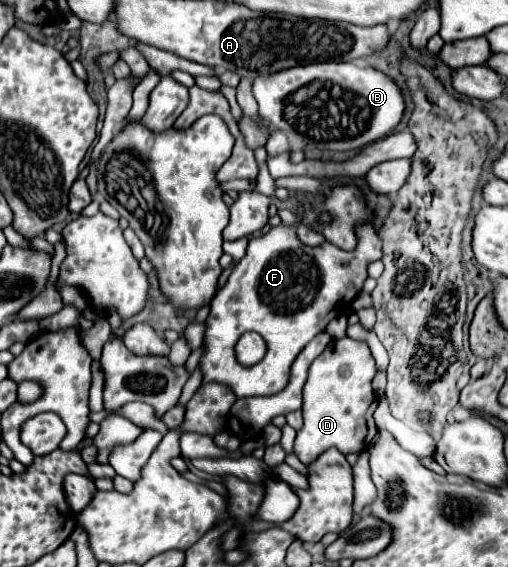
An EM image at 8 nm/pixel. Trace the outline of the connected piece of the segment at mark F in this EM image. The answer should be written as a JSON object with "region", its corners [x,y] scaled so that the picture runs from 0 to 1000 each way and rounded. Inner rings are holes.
{"region":[[[594,360],[583,374],[583,392],[575,399],[551,395],[524,409],[512,420],[492,420],[484,451],[461,469],[457,483],[449,487],[449,497],[425,515],[425,522],[413,533],[413,554],[406,564],[406,586],[402,586],[402,621],[394,631],[394,656],[398,674],[429,674],[449,681],[465,702],[488,702],[488,698],[535,698],[547,695],[571,667],[571,646],[583,635],[583,628],[594,621],[594,614],[630,586],[642,582],[646,568],[661,561],[673,550],[673,540],[709,519],[717,494],[720,494],[720,469],[736,459],[752,455],[752,427],[744,420],[744,409],[736,395],[705,395],[701,399],[701,437],[681,444],[654,427],[634,427],[630,434],[602,434],[587,423],[583,402],[594,388],[594,377],[614,367],[610,360]],[[480,586],[508,586],[524,603],[524,628],[500,642],[500,646],[476,646],[465,635],[461,610],[472,600]]]}

